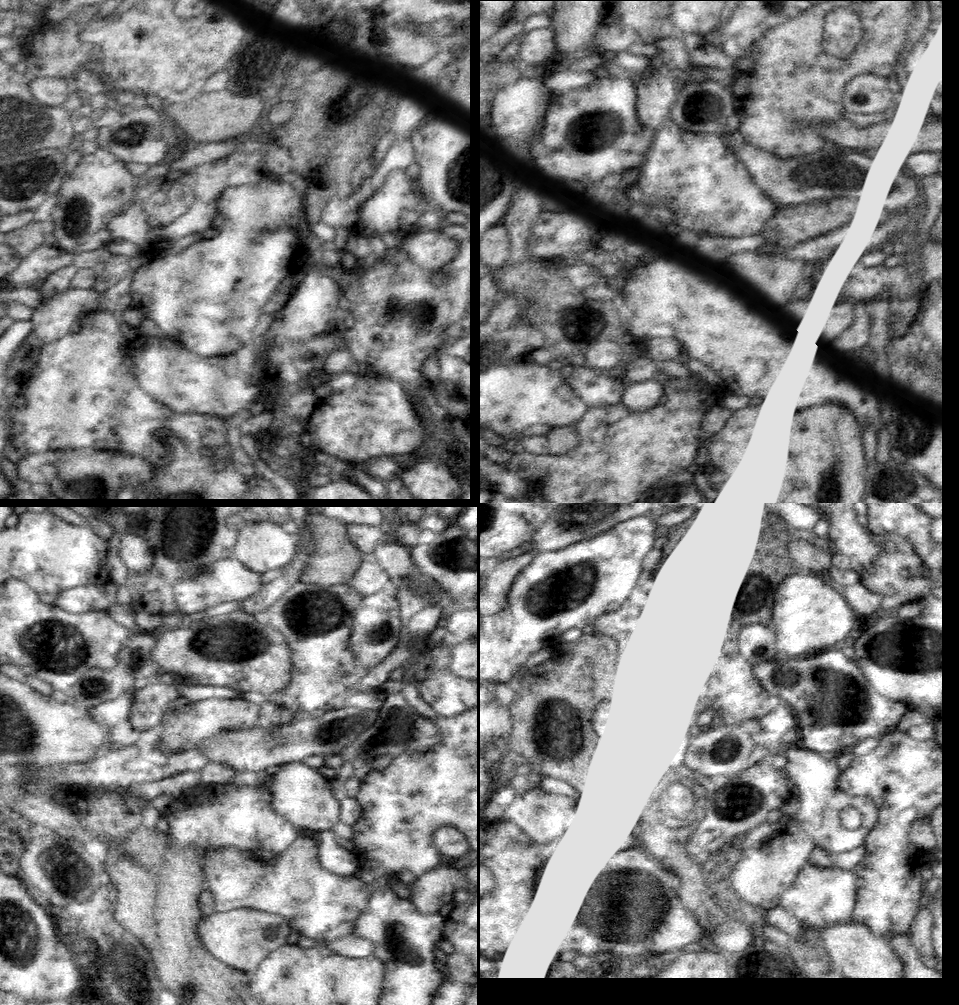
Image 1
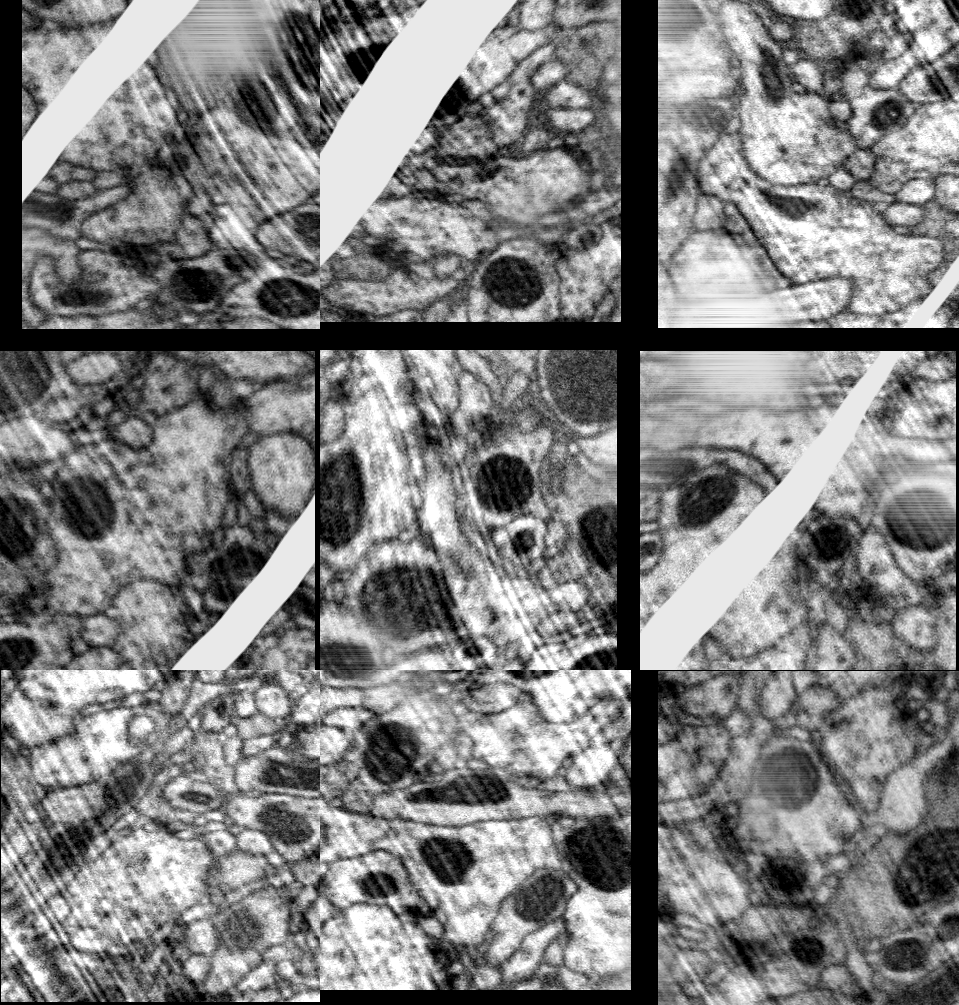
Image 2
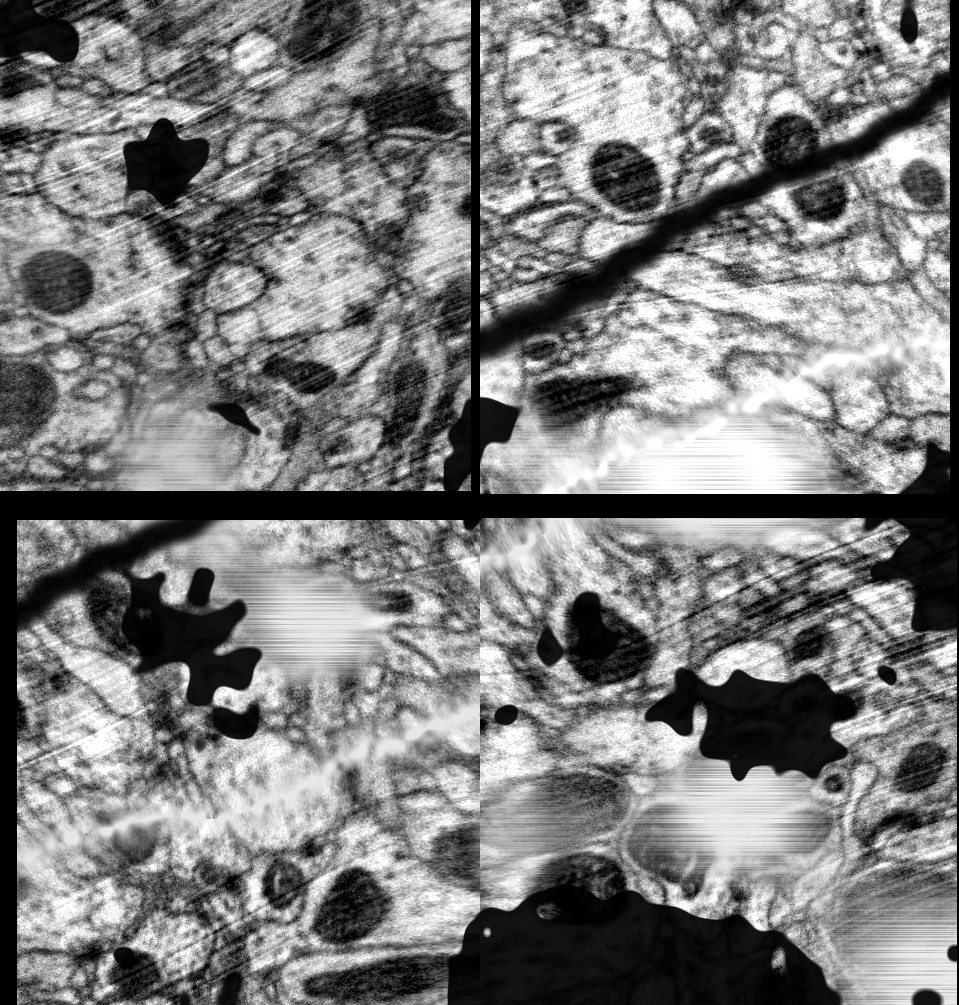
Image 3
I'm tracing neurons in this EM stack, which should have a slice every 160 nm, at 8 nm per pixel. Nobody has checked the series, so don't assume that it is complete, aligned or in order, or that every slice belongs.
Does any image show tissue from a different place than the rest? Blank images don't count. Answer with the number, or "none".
none

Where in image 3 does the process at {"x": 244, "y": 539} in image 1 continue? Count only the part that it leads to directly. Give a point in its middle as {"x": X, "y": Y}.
{"x": 254, "y": 52}

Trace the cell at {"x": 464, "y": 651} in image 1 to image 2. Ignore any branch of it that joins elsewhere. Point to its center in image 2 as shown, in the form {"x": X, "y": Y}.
{"x": 98, "y": 630}

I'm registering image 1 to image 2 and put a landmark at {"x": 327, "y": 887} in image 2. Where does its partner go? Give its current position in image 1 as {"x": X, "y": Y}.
{"x": 250, "y": 372}

